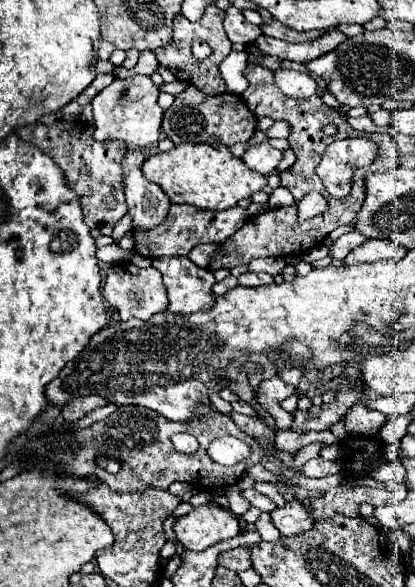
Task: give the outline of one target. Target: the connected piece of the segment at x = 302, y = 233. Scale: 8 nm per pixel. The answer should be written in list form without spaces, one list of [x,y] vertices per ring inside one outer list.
[[[358,172],[356,180],[352,184],[352,190],[346,198],[328,198],[330,208],[328,214],[322,214],[318,218],[312,218],[308,222],[298,222],[296,220],[296,204],[292,206],[284,206],[284,208],[270,208],[262,214],[250,216],[246,220],[246,224],[234,234],[230,236],[230,240],[226,240],[222,244],[222,250],[218,256],[214,256],[210,270],[218,270],[218,268],[234,268],[238,264],[250,264],[250,260],[256,258],[280,258],[280,256],[296,256],[296,254],[304,254],[310,248],[318,246],[334,228],[338,226],[356,226],[356,214],[362,208],[364,202],[364,192],[366,192],[366,184],[364,184],[364,176],[366,172]]]

